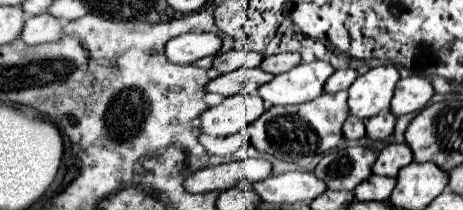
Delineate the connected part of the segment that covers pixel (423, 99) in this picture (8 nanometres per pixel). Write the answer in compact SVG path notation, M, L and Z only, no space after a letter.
M409 76L401 78L395 86L395 94L391 98L391 112L395 116L403 116L409 112L419 112L429 104L435 90L431 80L425 76Z

